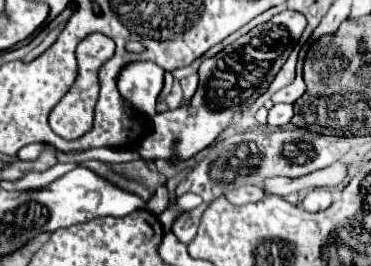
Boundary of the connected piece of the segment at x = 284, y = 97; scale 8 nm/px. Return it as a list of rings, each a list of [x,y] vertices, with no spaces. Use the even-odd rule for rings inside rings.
[[[297,74],[295,82],[291,82],[291,84],[285,86],[285,88],[281,88],[279,92],[275,92],[275,94],[271,96],[271,100],[273,100],[273,102],[289,102],[289,104],[293,104],[303,92],[305,92],[305,82],[303,82],[301,74]]]

